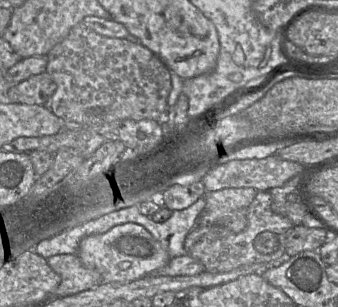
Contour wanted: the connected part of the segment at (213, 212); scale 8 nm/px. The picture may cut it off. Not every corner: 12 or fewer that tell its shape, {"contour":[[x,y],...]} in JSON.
{"contour":[[253,188],[205,192],[205,207],[184,241],[190,248],[206,227],[234,233],[247,225]]}

